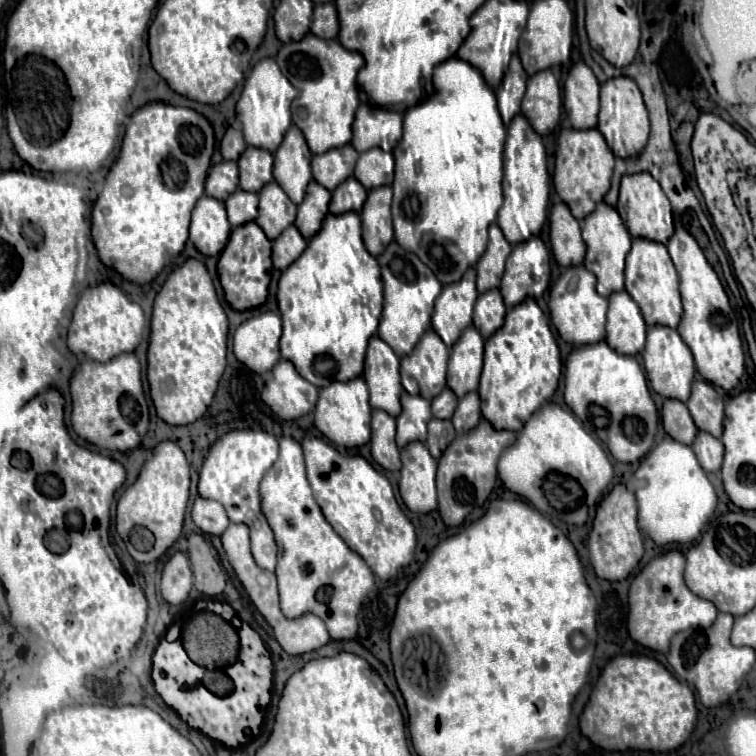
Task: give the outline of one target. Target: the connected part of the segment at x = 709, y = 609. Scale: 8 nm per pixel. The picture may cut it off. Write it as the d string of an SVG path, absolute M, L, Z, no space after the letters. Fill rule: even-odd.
M667 551L665 555L649 561L641 569L641 573L631 581L627 631L633 641L651 651L667 653L671 637L677 631L687 631L691 627L709 627L715 621L717 607L711 601L705 601L687 589L683 581L683 569L685 569L683 553Z

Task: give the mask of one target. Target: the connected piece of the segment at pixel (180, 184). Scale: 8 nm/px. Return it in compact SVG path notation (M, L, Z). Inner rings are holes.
M147 103L145 107L137 109L133 115L131 115L131 123L127 125L127 131L125 131L125 137L123 137L123 147L121 147L121 153L119 153L119 159L115 161L115 165L111 167L109 175L107 175L107 181L105 181L105 187L103 187L103 193L99 195L99 199L95 201L93 205L93 225L91 225L91 235L93 235L93 243L97 247L97 253L99 253L99 259L115 269L125 281L131 281L131 283L151 283L161 271L163 267L169 263L171 257L179 255L189 239L189 221L191 221L191 211L197 203L199 197L203 197L203 187L205 187L205 177L207 177L207 171L209 171L209 165L211 165L211 155L213 155L213 145L215 145L215 137L213 137L213 129L209 125L209 121L195 113L193 109L187 109L187 107L173 107L173 105L165 105L165 103Z

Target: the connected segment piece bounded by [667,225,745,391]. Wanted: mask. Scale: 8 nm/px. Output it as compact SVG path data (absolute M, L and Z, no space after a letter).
M681 225L669 239L667 249L679 273L679 291L683 299L683 319L679 323L679 335L689 345L699 375L715 387L731 391L739 383L745 367L737 319L729 305L725 289L713 267L707 263L697 241Z

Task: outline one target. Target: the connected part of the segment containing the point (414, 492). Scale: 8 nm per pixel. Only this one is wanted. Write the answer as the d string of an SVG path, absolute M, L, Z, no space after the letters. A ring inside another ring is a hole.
M411 443L401 451L401 479L399 479L399 493L413 513L431 513L437 509L437 491L435 491L435 471L437 461L429 455L423 443Z

